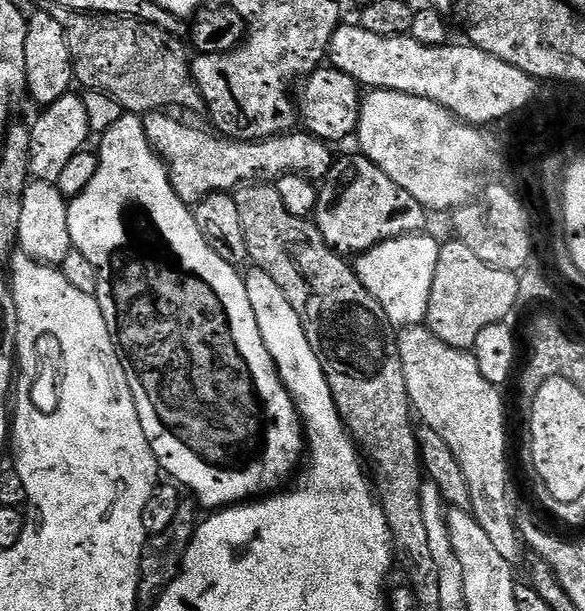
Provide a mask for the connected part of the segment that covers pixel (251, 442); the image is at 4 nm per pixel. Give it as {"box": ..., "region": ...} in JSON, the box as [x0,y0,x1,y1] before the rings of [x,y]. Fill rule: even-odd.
{"box":[70,112,306,511],"region":[[[125,112],[125,115],[122,119],[118,119],[118,123],[114,123],[114,127],[110,127],[107,131],[103,134],[104,142],[101,143],[100,149],[98,148],[98,156],[100,158],[100,166],[98,167],[98,171],[94,175],[94,179],[88,184],[85,189],[82,190],[81,193],[77,195],[77,197],[71,202],[70,205],[70,212],[72,215],[72,235],[73,238],[79,239],[80,237],[82,240],[85,241],[86,244],[89,245],[92,249],[97,249],[98,252],[101,253],[102,256],[108,257],[108,261],[112,264],[112,271],[110,269],[111,276],[116,276],[116,282],[111,282],[110,289],[112,287],[112,293],[116,296],[116,317],[120,320],[120,329],[118,325],[118,341],[119,344],[122,346],[123,352],[126,354],[127,360],[130,362],[131,368],[134,370],[134,377],[135,380],[139,381],[141,389],[144,391],[144,396],[146,398],[147,404],[152,404],[152,409],[156,412],[156,417],[160,420],[160,425],[164,430],[161,431],[160,434],[155,434],[154,437],[154,445],[155,448],[158,450],[159,458],[162,460],[163,468],[165,472],[168,473],[173,482],[177,486],[183,487],[185,490],[186,488],[189,489],[190,492],[198,495],[206,504],[209,505],[209,510],[212,511],[219,511],[229,505],[238,505],[241,503],[247,503],[253,499],[259,499],[265,495],[271,495],[277,491],[283,490],[285,488],[284,485],[287,483],[288,480],[292,477],[292,472],[295,471],[296,468],[300,465],[300,456],[305,456],[306,453],[306,429],[300,426],[302,424],[302,413],[301,410],[298,408],[298,402],[296,398],[293,396],[291,389],[285,384],[284,378],[280,375],[280,370],[276,367],[276,361],[272,358],[272,353],[268,350],[268,342],[264,335],[264,330],[260,327],[260,318],[256,316],[256,307],[254,304],[254,299],[251,295],[248,294],[248,282],[242,276],[240,277],[240,273],[235,264],[213,242],[210,240],[203,224],[198,220],[197,214],[195,212],[192,213],[188,210],[189,202],[185,200],[185,198],[181,197],[179,193],[176,192],[176,186],[174,184],[173,178],[170,176],[170,169],[169,166],[166,164],[165,158],[161,156],[158,152],[153,140],[148,135],[148,128],[145,127],[143,120],[137,114]]]}

